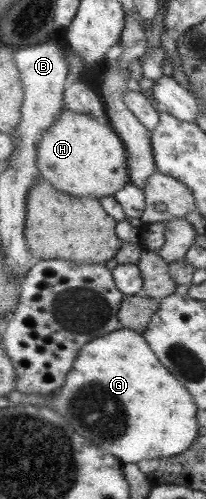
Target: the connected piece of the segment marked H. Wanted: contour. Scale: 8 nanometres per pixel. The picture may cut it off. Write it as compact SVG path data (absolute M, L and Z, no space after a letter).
M62 106L60 112L56 112L56 120L52 120L52 124L40 132L40 140L36 140L34 165L42 178L58 192L90 196L98 201L102 196L113 195L129 182L127 155L120 137L109 125Z

